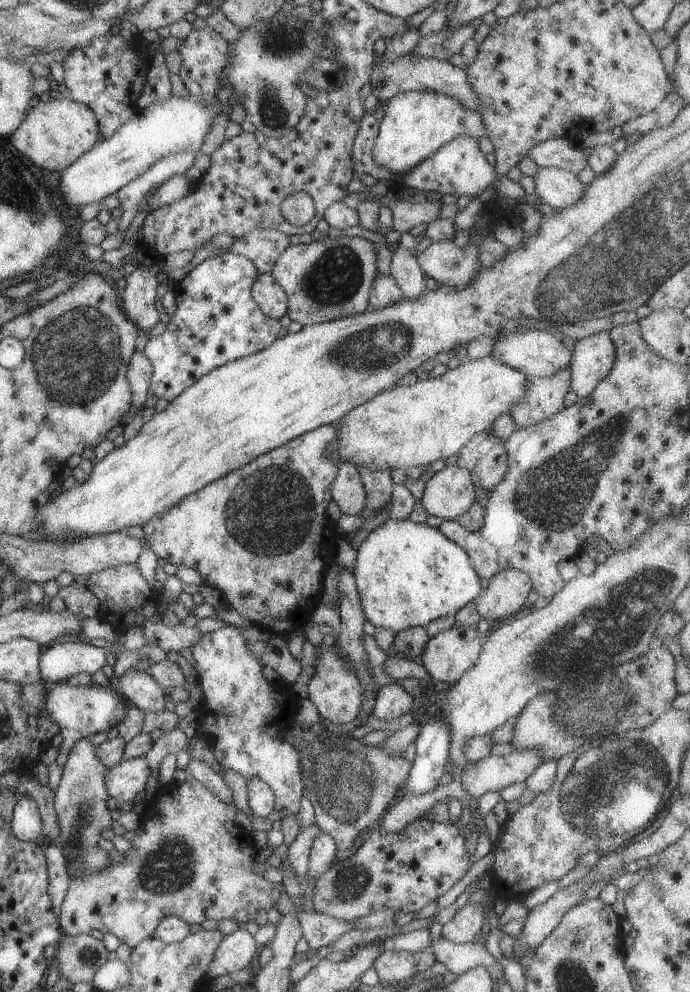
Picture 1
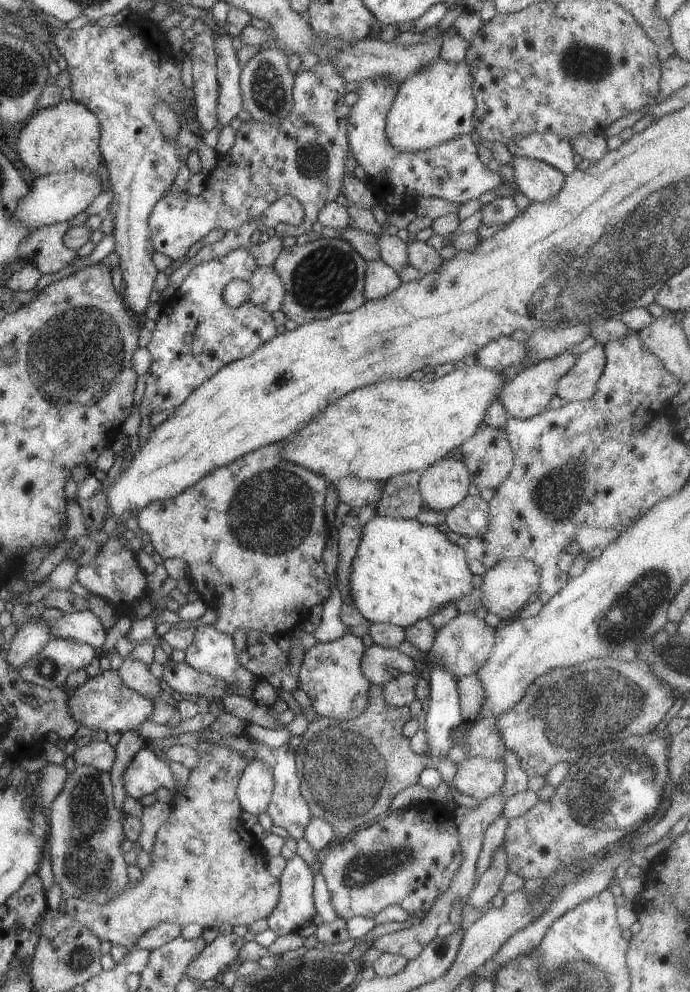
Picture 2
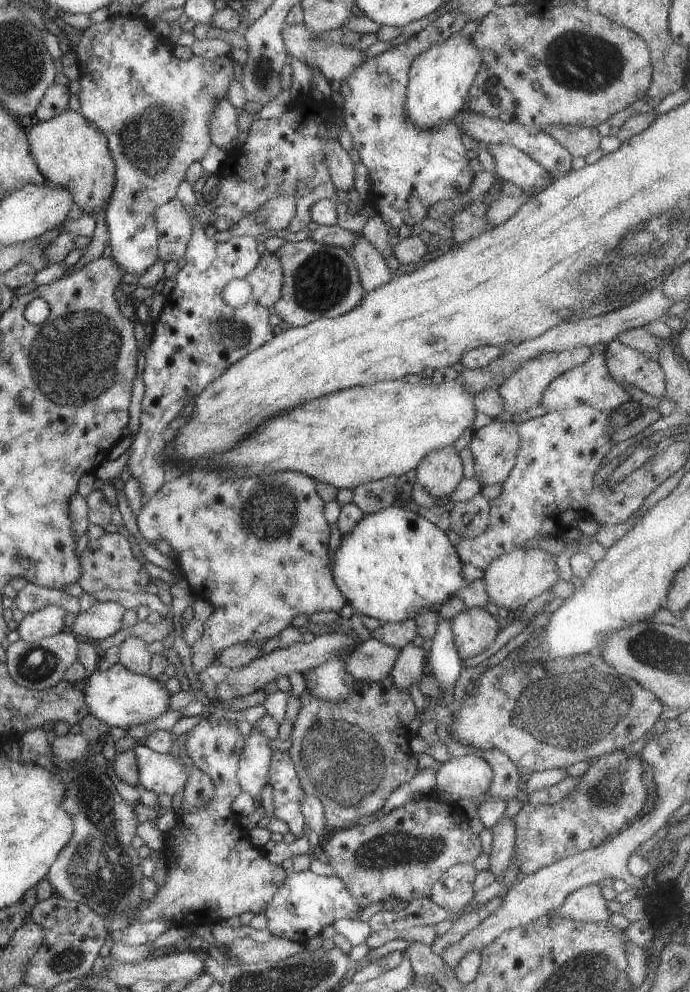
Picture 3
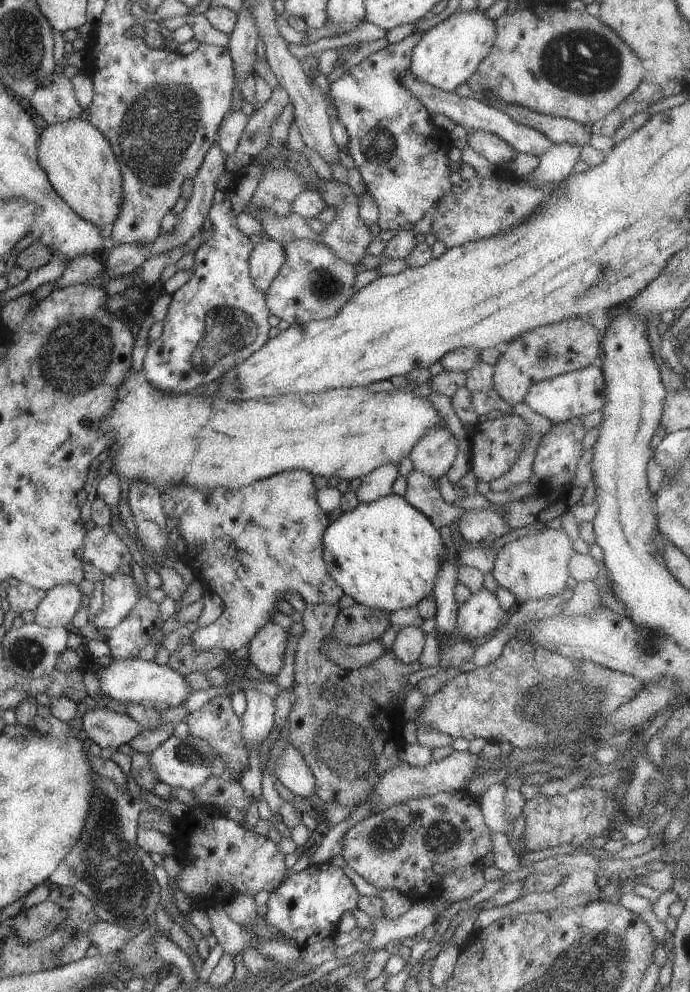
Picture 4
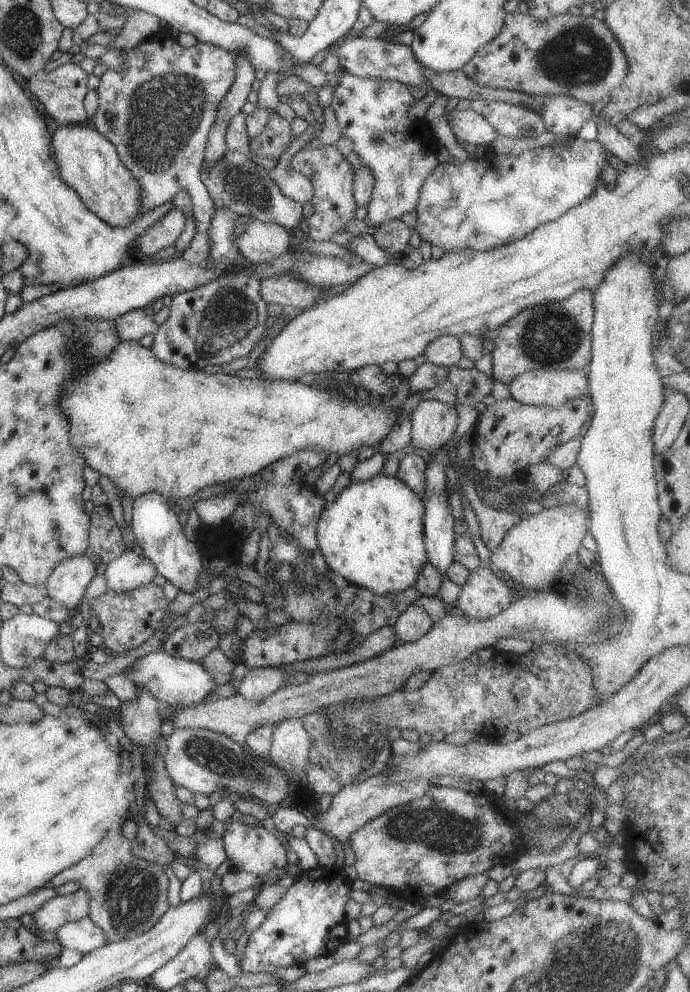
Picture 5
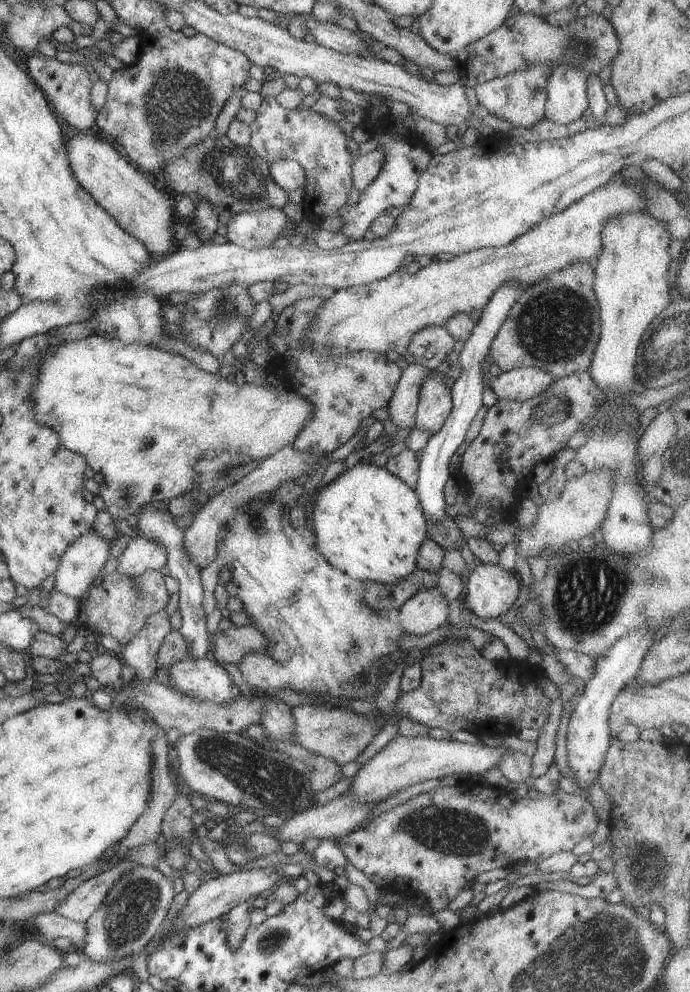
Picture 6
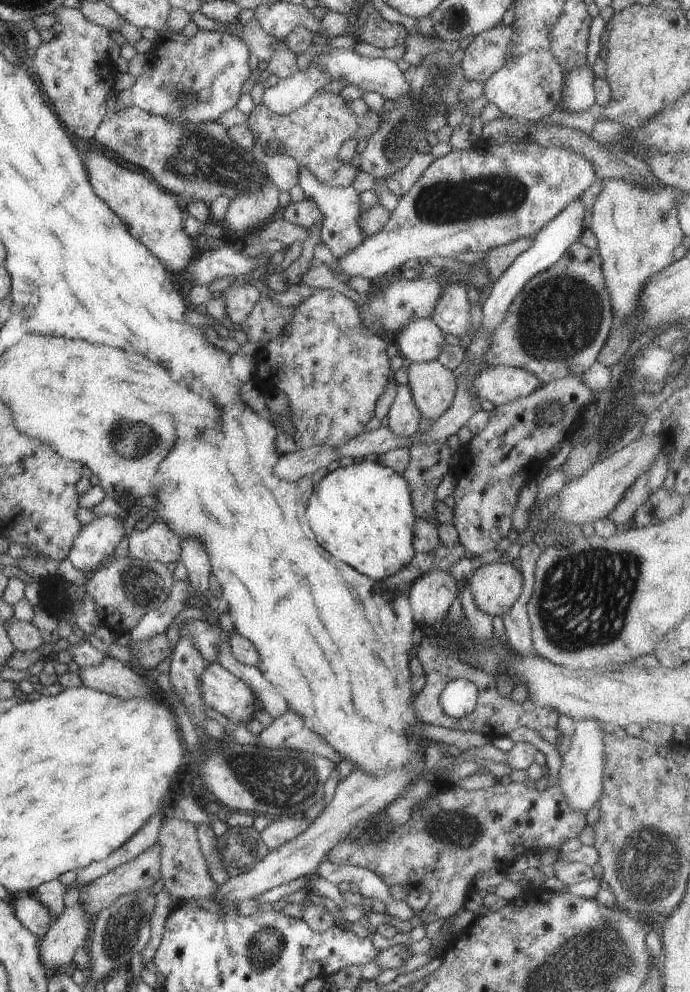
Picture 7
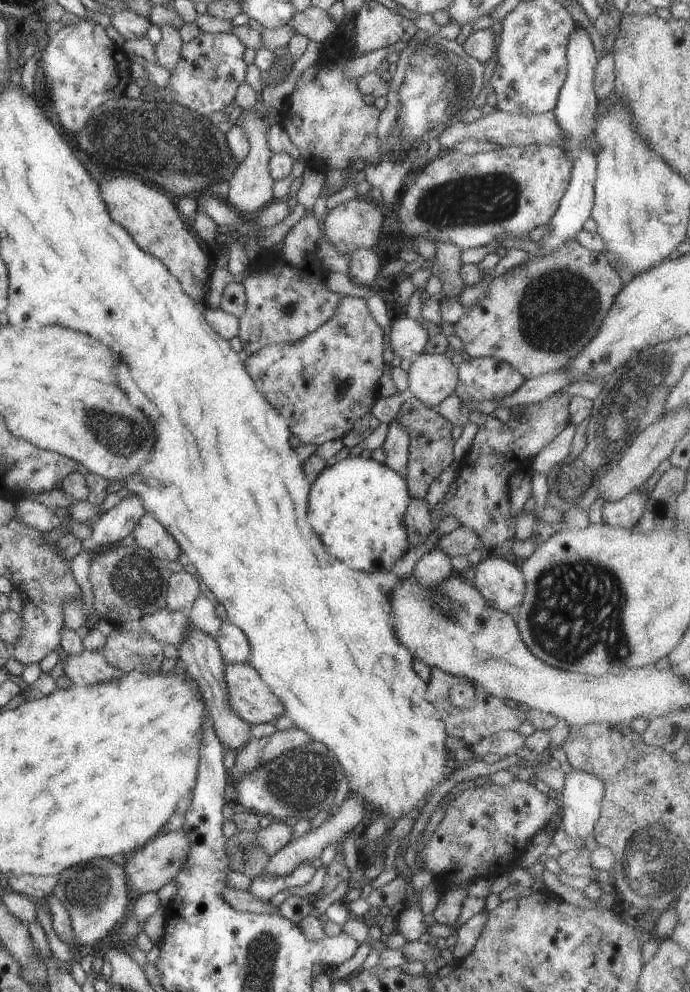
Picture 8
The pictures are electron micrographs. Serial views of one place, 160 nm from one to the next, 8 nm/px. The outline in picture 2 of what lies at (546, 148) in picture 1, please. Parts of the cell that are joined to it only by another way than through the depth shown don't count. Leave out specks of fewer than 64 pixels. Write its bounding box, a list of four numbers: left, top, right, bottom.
[508,133,576,176]

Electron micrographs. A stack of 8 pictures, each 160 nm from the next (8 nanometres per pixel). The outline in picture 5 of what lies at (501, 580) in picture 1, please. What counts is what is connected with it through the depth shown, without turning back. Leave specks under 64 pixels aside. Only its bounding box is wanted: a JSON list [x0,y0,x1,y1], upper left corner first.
[487,503,590,591]

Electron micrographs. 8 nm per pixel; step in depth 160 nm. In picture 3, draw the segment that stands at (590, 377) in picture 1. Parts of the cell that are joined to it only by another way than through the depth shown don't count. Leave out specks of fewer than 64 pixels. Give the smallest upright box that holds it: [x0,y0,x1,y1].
[540,353,630,412]

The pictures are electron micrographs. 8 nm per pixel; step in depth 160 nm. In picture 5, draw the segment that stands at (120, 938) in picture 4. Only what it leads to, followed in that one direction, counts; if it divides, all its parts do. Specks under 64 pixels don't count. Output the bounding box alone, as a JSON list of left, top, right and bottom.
[55,916,108,954]

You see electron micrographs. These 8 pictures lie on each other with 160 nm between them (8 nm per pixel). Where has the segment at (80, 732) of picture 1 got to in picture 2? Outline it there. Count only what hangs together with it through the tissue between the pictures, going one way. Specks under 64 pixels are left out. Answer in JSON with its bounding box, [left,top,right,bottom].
[68,669,155,733]

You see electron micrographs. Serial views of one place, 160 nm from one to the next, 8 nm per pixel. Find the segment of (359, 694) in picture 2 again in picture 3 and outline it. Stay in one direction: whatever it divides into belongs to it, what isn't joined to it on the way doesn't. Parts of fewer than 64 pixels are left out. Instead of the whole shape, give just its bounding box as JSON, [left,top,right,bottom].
[306,649,355,702]

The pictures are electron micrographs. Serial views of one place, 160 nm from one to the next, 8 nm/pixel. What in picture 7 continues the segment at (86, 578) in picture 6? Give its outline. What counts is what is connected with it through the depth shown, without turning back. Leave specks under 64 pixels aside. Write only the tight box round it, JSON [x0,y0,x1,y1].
[68,515,126,574]

